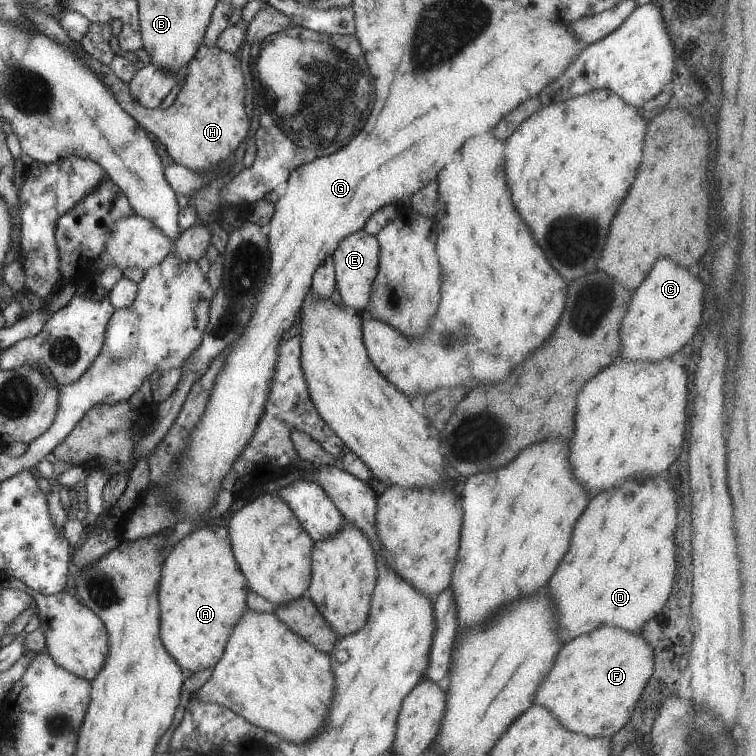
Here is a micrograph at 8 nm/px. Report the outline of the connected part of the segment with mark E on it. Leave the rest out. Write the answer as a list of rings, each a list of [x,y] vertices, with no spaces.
[[[362,228],[343,237],[332,252],[335,287],[339,292],[340,301],[353,312],[363,310],[368,303],[372,282],[377,272],[378,254],[376,236],[367,234]]]

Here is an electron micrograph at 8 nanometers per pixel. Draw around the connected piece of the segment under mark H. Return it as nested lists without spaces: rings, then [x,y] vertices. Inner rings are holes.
[[[25,11],[25,17],[37,32],[67,47],[89,67],[111,91],[117,104],[145,131],[157,136],[174,163],[192,171],[215,167],[221,160],[232,158],[237,144],[245,138],[250,121],[245,80],[239,60],[231,53],[226,53],[215,45],[199,45],[193,58],[187,62],[188,73],[184,76],[184,82],[172,104],[164,110],[148,109],[133,100],[128,86],[110,71],[109,65],[101,64],[89,56],[79,43],[72,41],[60,27],[57,18],[41,11]]]

